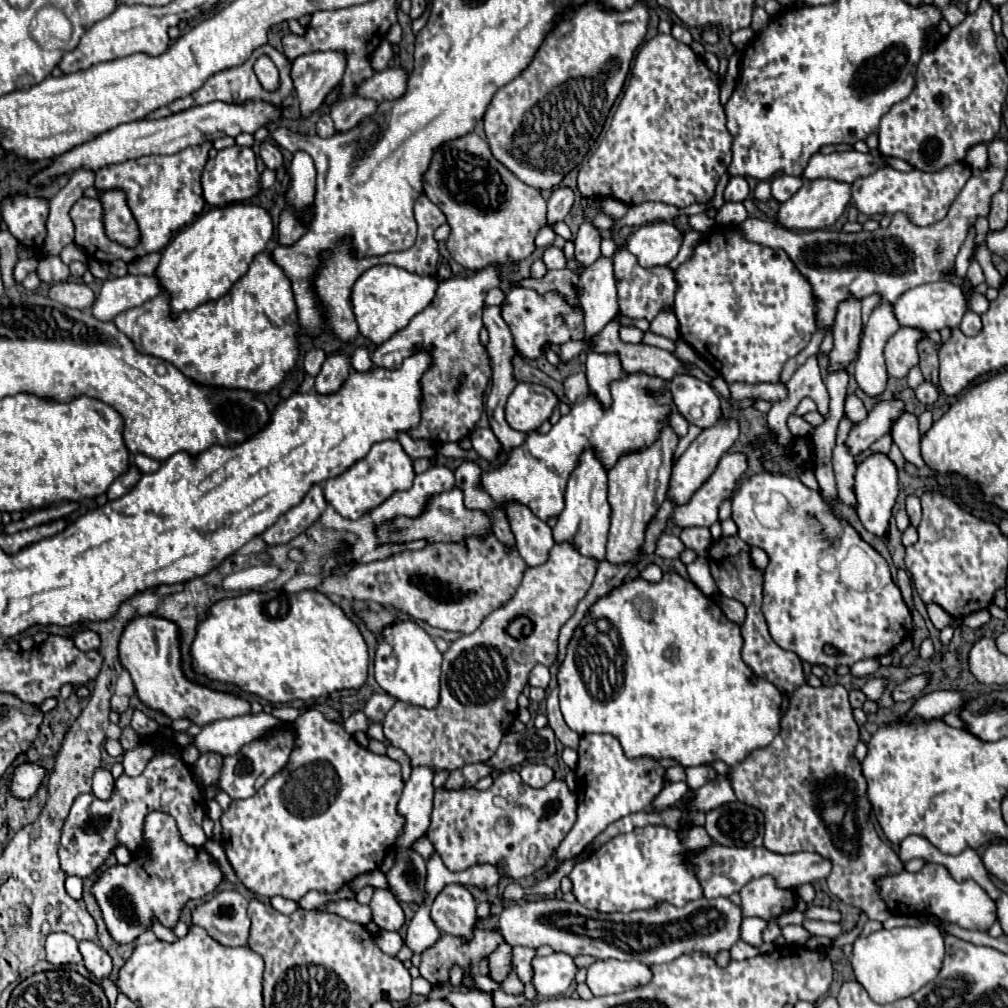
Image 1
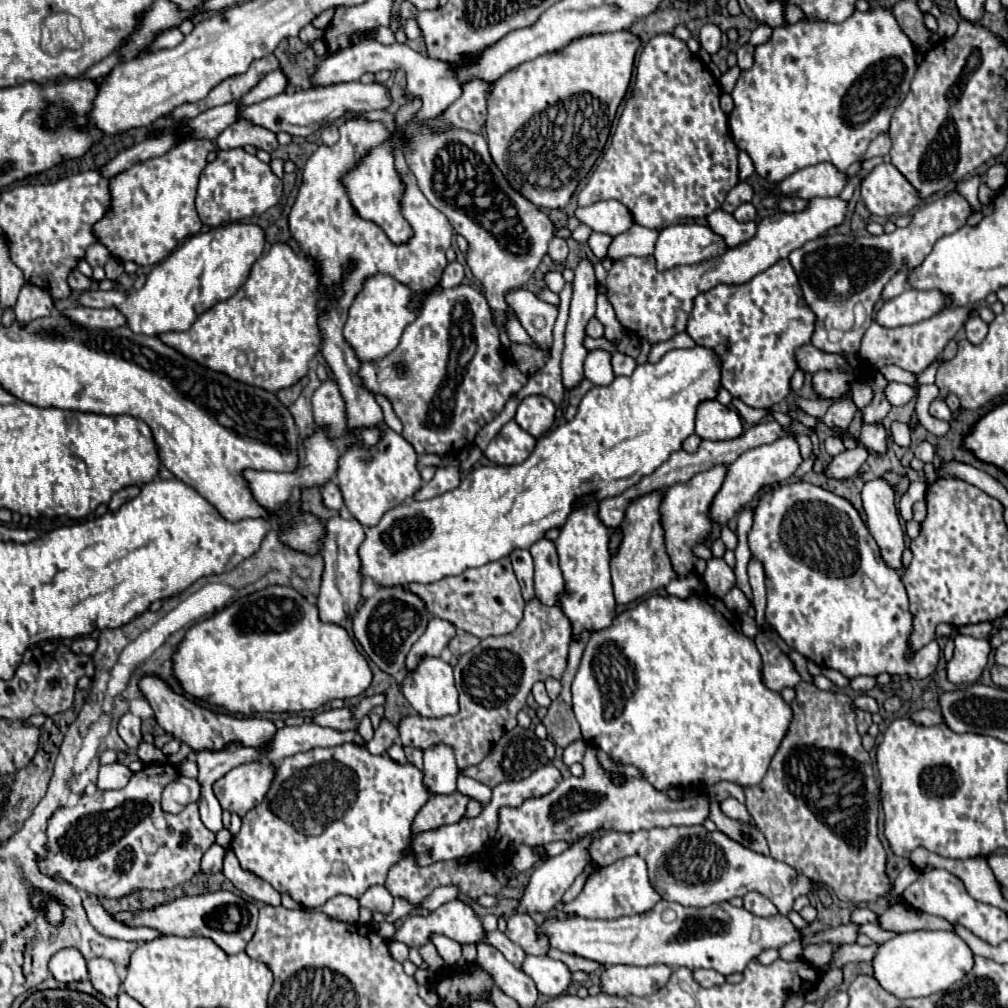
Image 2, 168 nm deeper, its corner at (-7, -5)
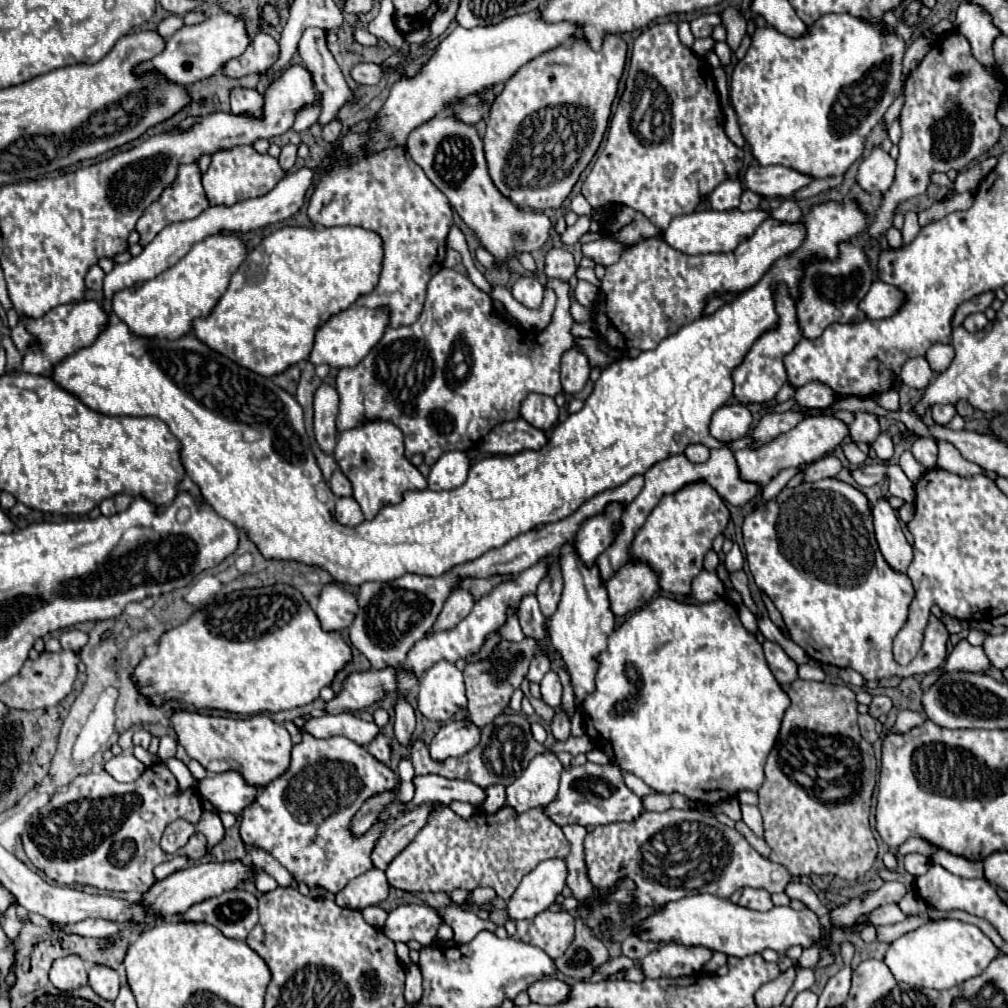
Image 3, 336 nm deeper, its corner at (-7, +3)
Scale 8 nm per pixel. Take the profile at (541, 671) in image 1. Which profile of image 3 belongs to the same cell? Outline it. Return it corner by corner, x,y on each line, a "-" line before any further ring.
549,671
549,673
543,677
543,681
541,681
541,699
543,699
549,707
557,709
557,707
561,705
561,693
563,693
563,685
561,685
561,681
559,681
559,675
557,675
555,671

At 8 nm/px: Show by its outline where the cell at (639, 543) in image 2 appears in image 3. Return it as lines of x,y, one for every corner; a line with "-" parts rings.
635,561
625,563
623,569
619,569
619,573
615,573
607,583
609,607
617,617
645,607
657,591
659,583
655,573
651,573
647,565
635,565

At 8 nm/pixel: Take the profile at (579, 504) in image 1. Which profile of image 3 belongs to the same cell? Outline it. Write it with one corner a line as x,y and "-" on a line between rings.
565,543
561,547
559,563
565,579
565,589
555,615
549,617
549,633
551,633
551,645
561,655
561,661
571,677
571,687
577,701
577,713
581,713
583,711
581,703
595,693
595,673
599,669
597,657
601,651
607,649
607,637
613,633
615,617
609,609
609,597
599,577
597,565
593,565
591,569
585,567
579,561
577,553
573,551
571,543

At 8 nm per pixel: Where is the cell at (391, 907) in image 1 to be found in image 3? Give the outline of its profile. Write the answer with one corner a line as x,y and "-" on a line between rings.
369,869
367,873
351,879
339,893
335,893
335,903
339,907
365,909
369,905
379,905
389,895
387,877
379,869

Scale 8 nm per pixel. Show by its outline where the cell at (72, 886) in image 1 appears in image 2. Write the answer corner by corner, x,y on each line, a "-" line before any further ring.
89,895
83,899
83,909
87,913
87,919
91,921
91,925
107,935
107,937
115,937
115,939
123,939
123,941
153,941
157,937
161,937
161,933
157,929
151,927
127,927
119,921
115,921
99,903
99,899
95,895

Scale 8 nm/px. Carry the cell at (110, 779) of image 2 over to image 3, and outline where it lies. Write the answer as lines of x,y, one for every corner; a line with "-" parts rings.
117,755
117,757
113,757
111,761
107,761
105,765
105,771
113,777
113,779
117,779
117,781
135,781
135,779
139,779
141,775
143,775
143,771
147,769
137,757
133,757
133,755

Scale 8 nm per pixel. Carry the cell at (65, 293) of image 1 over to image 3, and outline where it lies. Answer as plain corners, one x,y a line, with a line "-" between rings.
219,233
195,243
189,253
173,267
143,283
141,287
119,291
113,297
113,315
123,321
137,337
179,339
193,333
193,321
207,317
225,293
231,275
243,263
245,243
233,233

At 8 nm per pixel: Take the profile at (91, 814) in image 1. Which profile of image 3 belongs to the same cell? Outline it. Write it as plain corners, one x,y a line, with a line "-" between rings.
151,765
143,777
133,783
115,781
105,769
95,769
75,777
65,789
59,789
29,821
21,835
25,855
49,879
69,885
93,885
105,891
145,893
153,885
153,867
171,861
177,855
199,861
207,855
205,835
195,833
187,849
169,855
159,847
165,827
175,819
197,823
203,811
201,799
181,799
177,779
165,765

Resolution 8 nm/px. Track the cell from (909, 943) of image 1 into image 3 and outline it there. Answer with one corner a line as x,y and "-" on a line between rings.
947,919
927,923
917,931
905,933
897,941
893,941
885,955
885,963
897,981
909,983
913,987
949,989
961,985
971,977
981,975
987,965
999,955
1001,951
979,927
957,919

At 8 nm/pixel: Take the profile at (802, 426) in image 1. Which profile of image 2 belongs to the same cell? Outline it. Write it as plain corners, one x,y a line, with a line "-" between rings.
831,435
831,437
827,437
825,441
823,441
823,445
825,445
825,449
827,449
827,453
831,455
831,457
835,457
835,455
839,455
845,447
843,447
843,443
841,443
841,439
837,437
837,435

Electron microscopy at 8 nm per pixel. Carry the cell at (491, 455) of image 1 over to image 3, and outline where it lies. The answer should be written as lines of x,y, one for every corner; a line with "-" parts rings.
525,419
507,421
497,425
483,441
481,451
493,453
493,455
507,455
507,453
519,453
523,449
541,449
547,445
547,435
541,429
535,429

